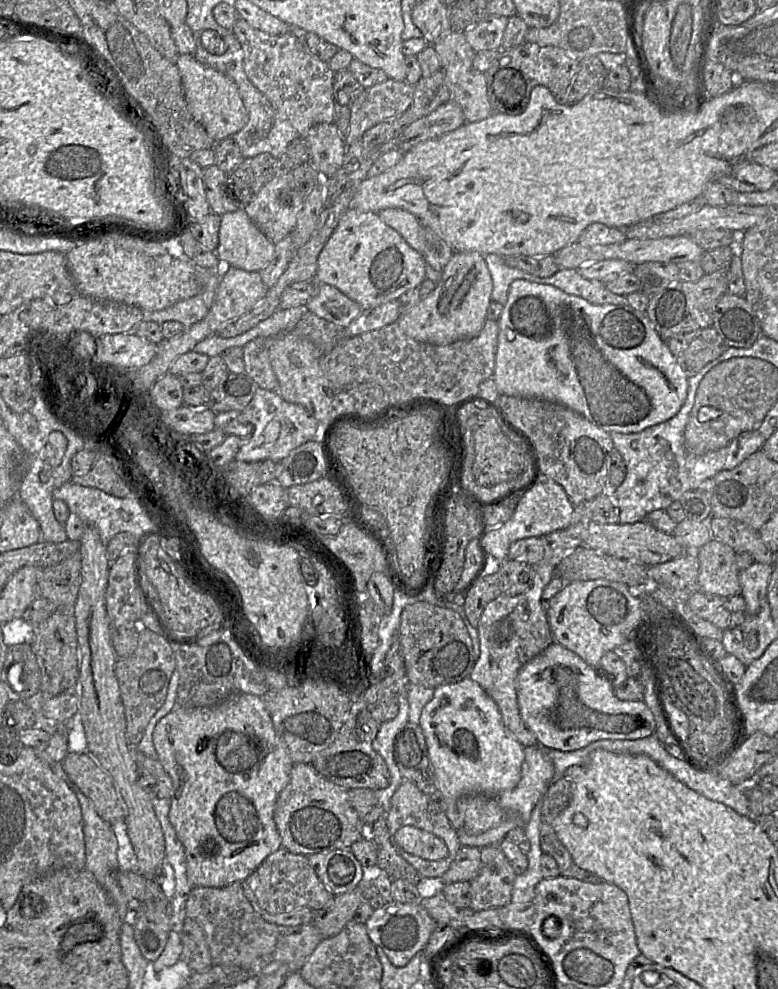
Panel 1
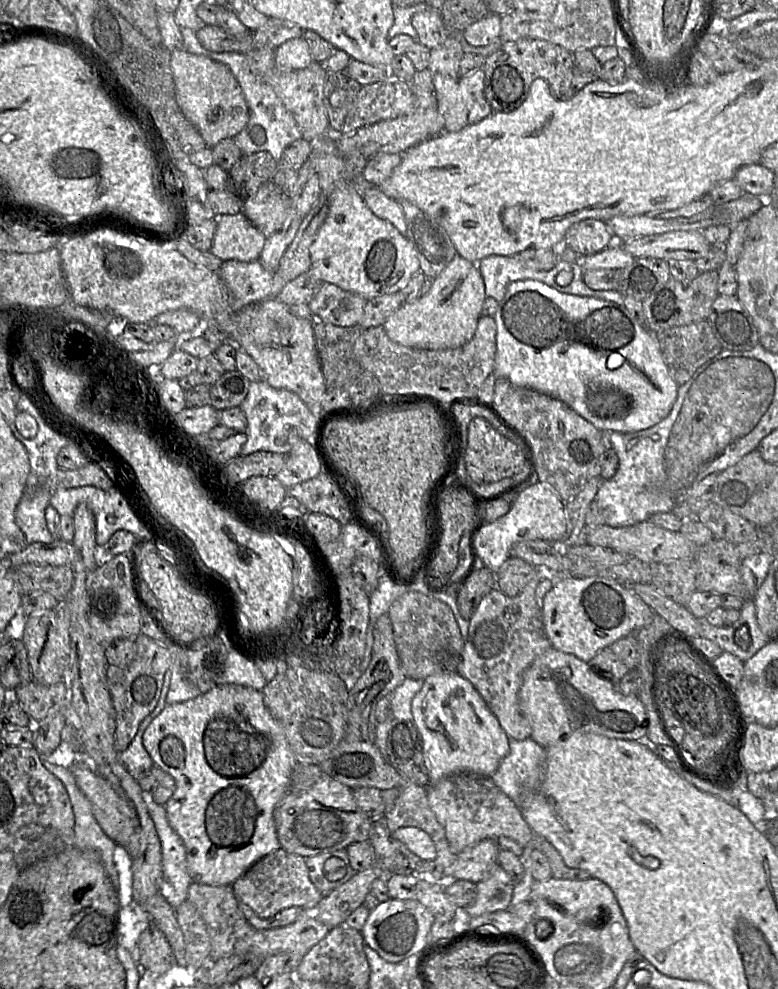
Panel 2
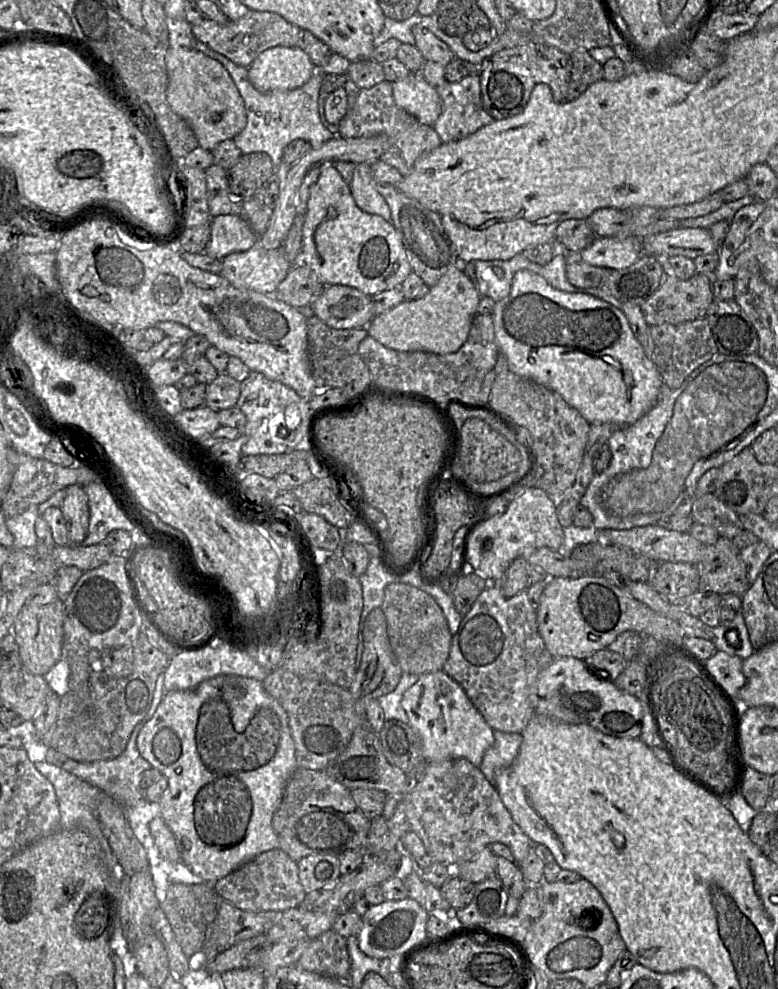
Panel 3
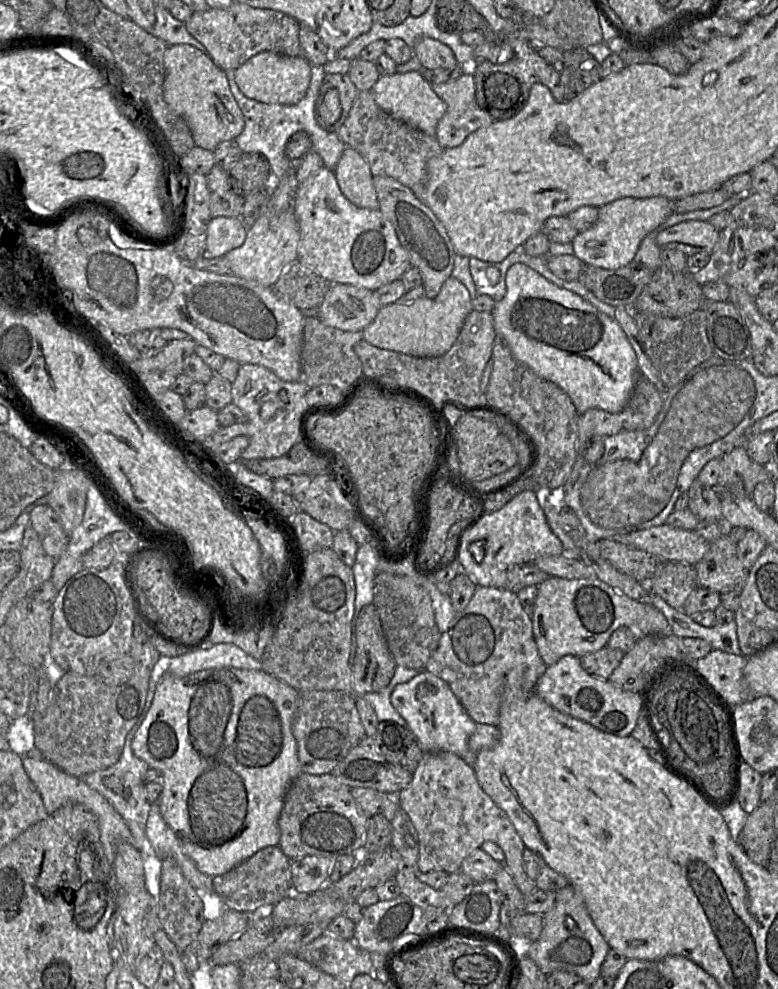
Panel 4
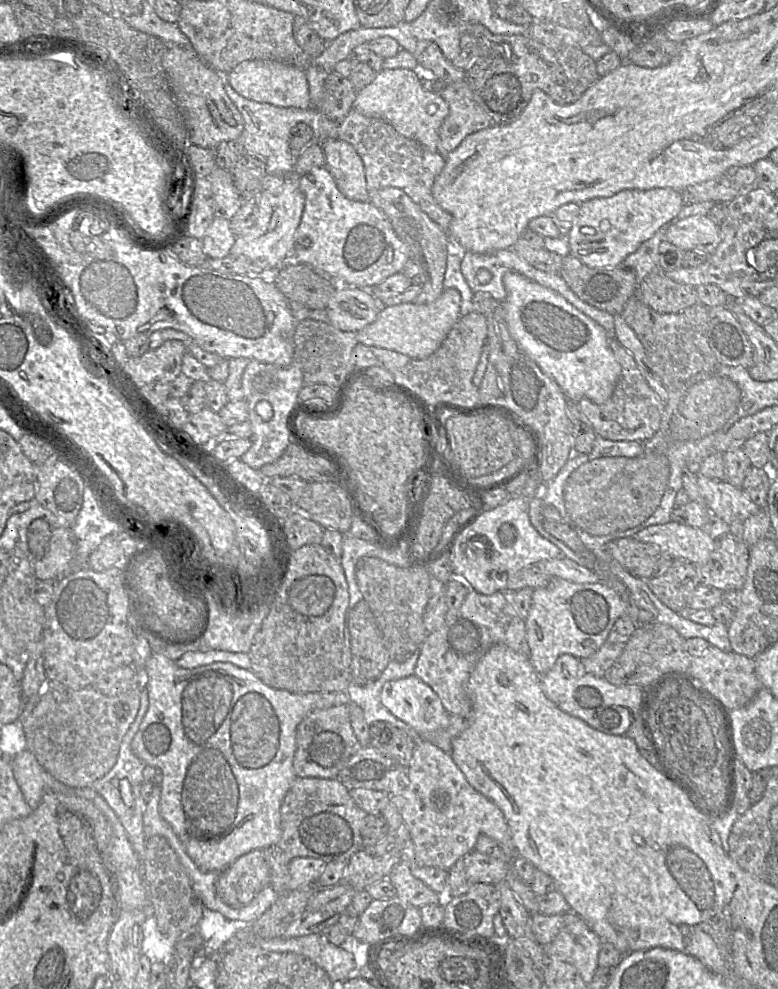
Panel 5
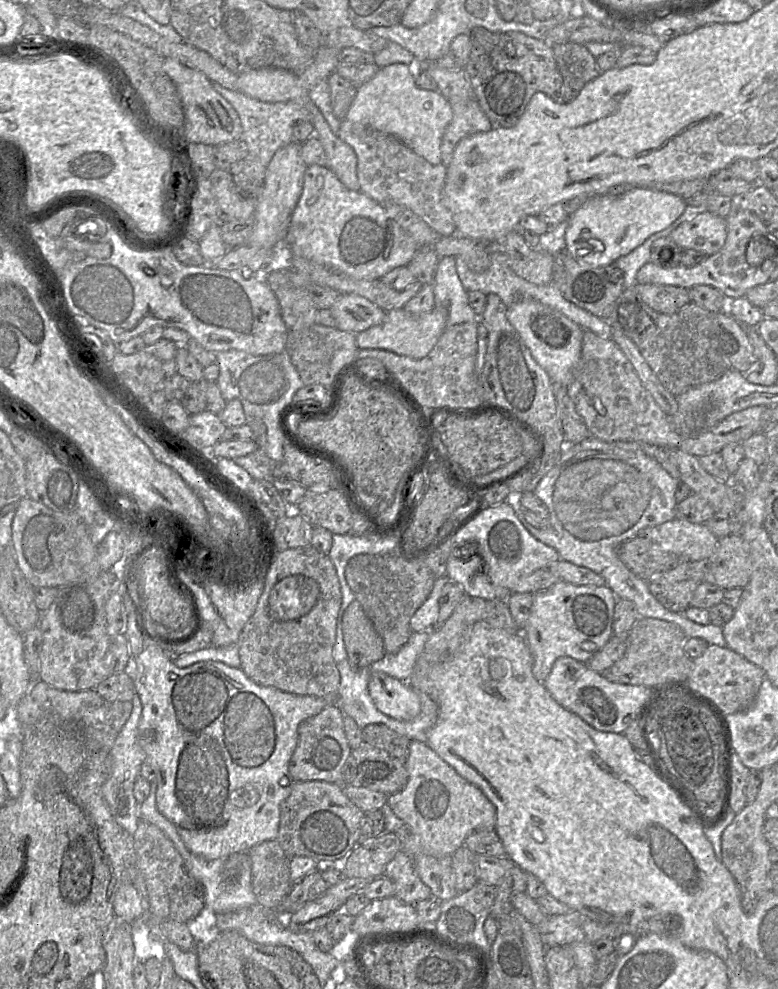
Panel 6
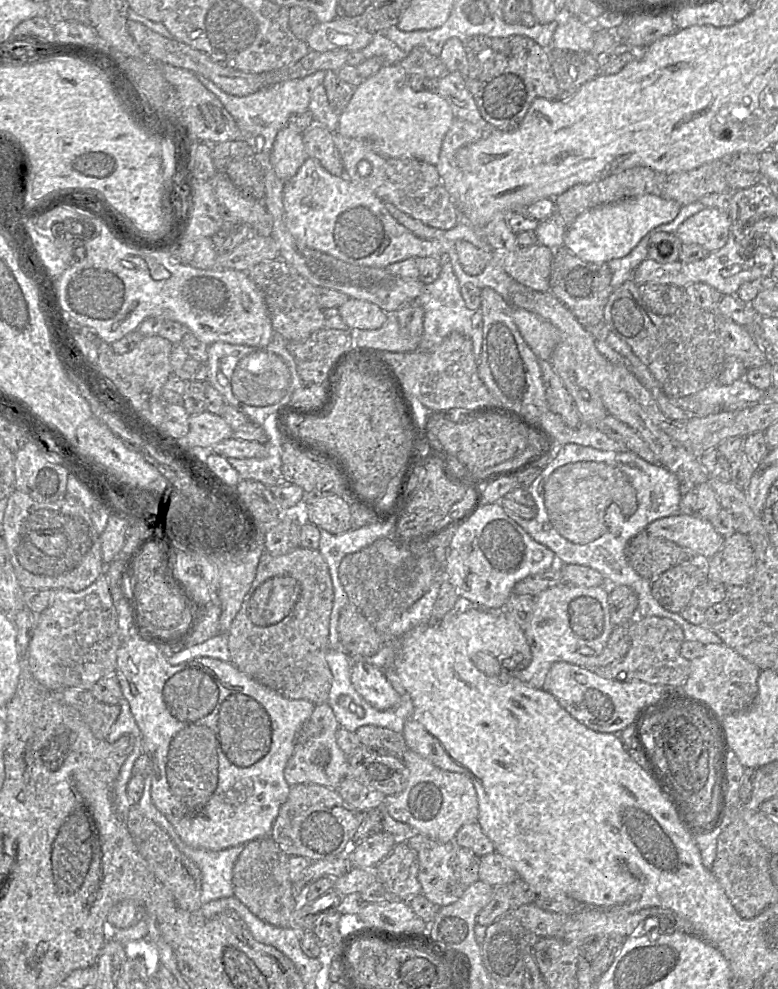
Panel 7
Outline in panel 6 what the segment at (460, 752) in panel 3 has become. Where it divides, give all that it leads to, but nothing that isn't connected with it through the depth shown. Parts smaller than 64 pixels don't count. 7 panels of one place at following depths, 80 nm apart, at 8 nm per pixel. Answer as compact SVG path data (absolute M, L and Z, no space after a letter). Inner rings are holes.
M371 672L368 691L376 708L393 719L410 721L421 712L419 693L408 682L392 678L383 672Z

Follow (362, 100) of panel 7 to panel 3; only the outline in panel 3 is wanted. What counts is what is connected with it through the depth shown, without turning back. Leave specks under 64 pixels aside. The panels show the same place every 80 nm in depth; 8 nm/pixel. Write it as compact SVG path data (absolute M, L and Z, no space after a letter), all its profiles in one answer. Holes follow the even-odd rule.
M420 73L392 83L393 99L419 122L433 126L442 111L442 102L434 88Z

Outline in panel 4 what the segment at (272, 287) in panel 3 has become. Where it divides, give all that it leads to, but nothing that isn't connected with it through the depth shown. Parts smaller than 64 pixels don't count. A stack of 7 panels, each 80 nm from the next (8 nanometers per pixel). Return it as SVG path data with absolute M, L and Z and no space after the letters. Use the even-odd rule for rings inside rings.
M267 200L264 210L255 222L251 226L247 227L247 235L244 243L240 247L227 252L223 258L227 262L231 274L247 280L258 282L266 287L272 287L278 280L282 271L287 266L297 261L297 247L299 238L298 220L293 209L276 213L268 207Z

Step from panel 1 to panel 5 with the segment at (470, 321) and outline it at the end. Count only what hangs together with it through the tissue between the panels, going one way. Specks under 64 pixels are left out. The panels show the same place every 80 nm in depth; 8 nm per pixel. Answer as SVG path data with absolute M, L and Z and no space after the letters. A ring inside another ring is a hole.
M454 288L444 289L441 295L429 304L407 302L393 306L381 306L376 319L357 331L357 340L366 346L376 346L399 352L413 359L425 359L434 353L460 316L461 296Z

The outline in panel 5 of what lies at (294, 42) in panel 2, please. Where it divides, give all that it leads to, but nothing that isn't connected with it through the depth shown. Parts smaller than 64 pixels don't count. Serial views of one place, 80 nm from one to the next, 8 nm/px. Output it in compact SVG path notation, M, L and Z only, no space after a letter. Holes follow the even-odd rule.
M260 59L243 61L229 72L228 82L237 93L249 100L279 107L312 107L306 71L289 64Z

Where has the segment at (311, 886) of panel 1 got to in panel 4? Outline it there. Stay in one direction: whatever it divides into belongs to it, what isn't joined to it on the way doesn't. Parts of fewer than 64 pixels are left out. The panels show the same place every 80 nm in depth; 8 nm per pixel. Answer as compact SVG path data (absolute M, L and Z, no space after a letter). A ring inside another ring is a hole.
M270 846L225 874L212 877L212 888L224 901L227 908L238 912L251 913L265 905L275 905L292 893L291 860L278 846Z

